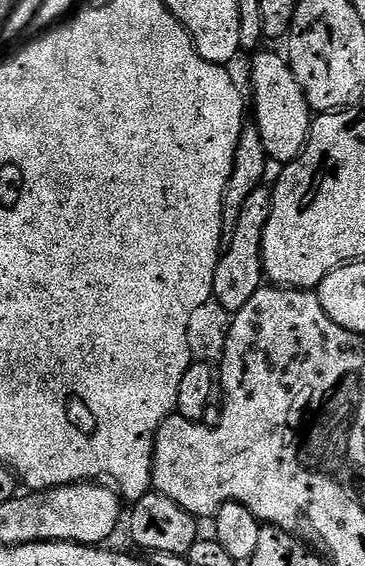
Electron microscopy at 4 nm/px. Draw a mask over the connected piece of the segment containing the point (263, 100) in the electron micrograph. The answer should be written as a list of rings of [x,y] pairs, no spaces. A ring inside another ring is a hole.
[[[259,50],[251,60],[251,96],[255,99],[255,120],[253,126],[261,134],[261,142],[267,151],[268,161],[286,166],[298,160],[307,145],[307,136],[311,133],[313,113],[307,105],[305,94],[293,74],[290,64],[282,55]]]

